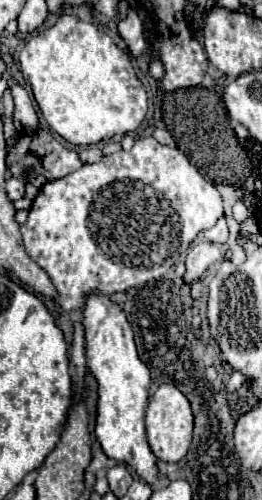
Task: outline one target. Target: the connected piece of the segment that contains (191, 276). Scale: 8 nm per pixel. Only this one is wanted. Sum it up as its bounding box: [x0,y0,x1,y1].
[184,240,220,284]

